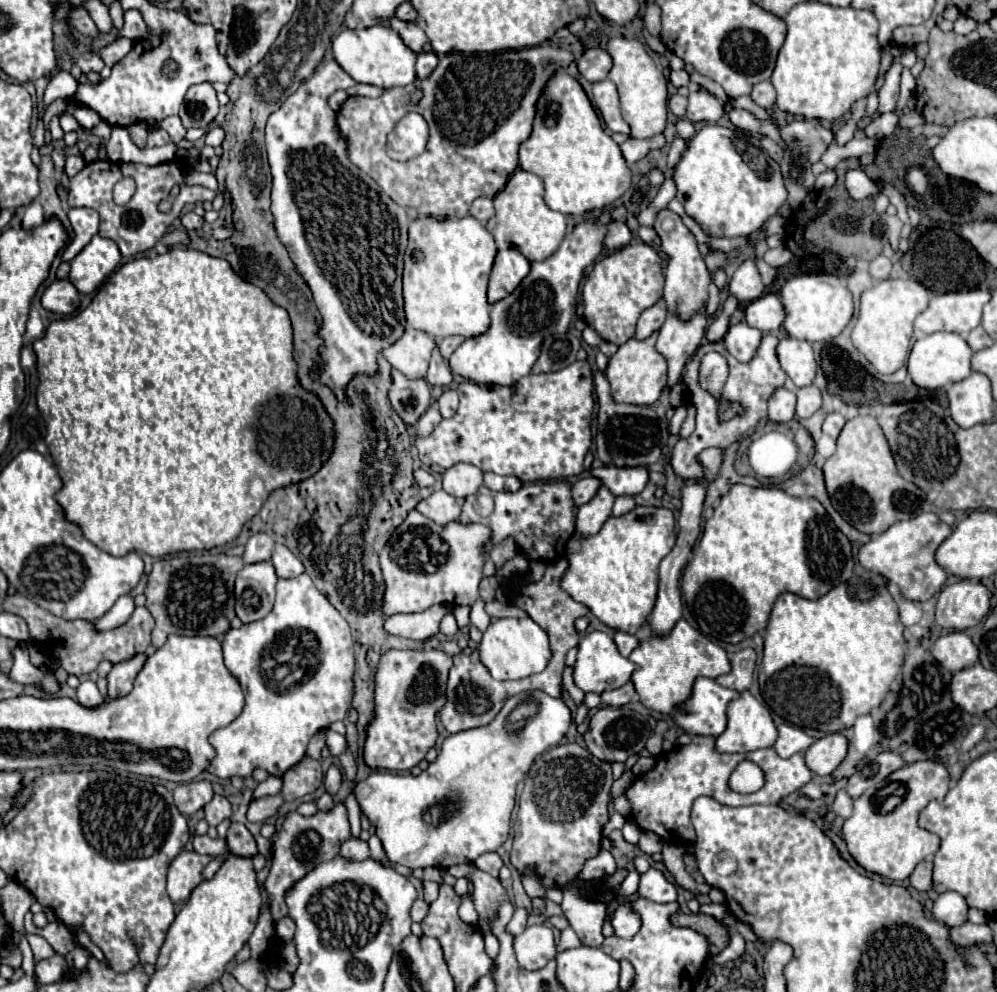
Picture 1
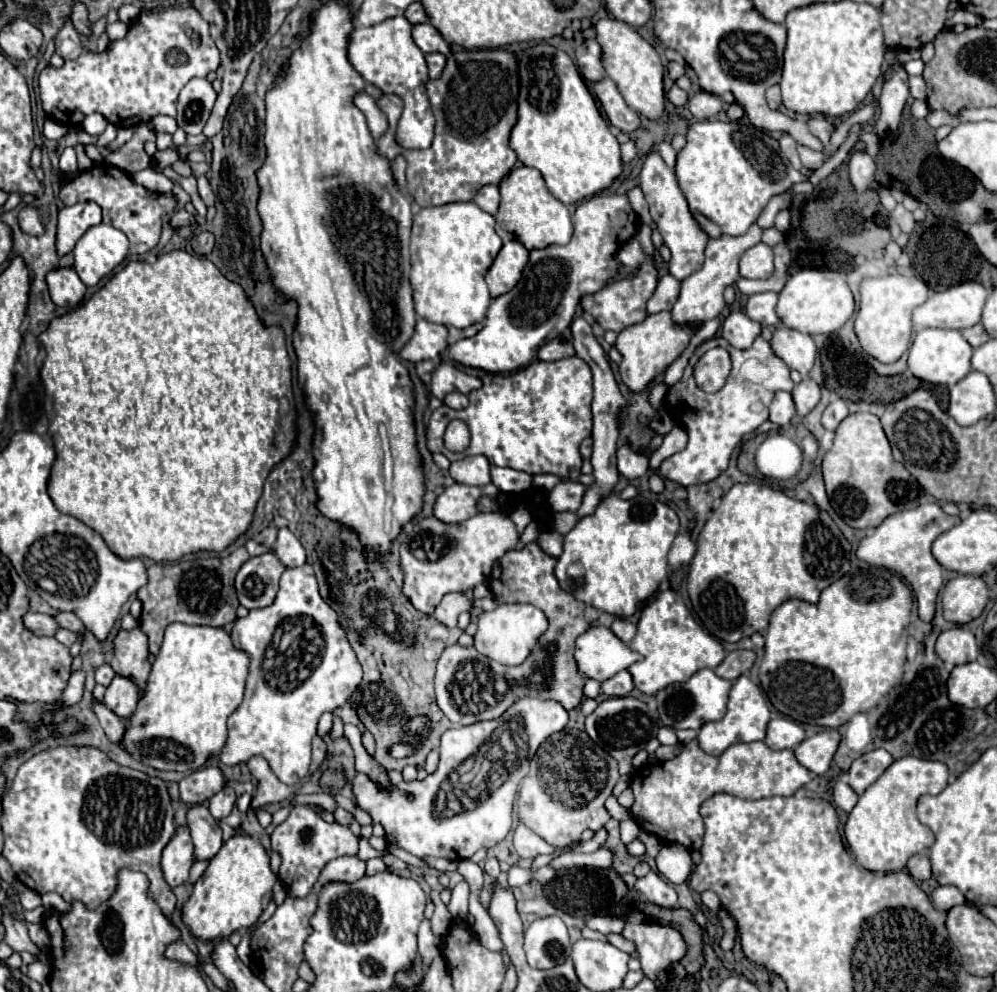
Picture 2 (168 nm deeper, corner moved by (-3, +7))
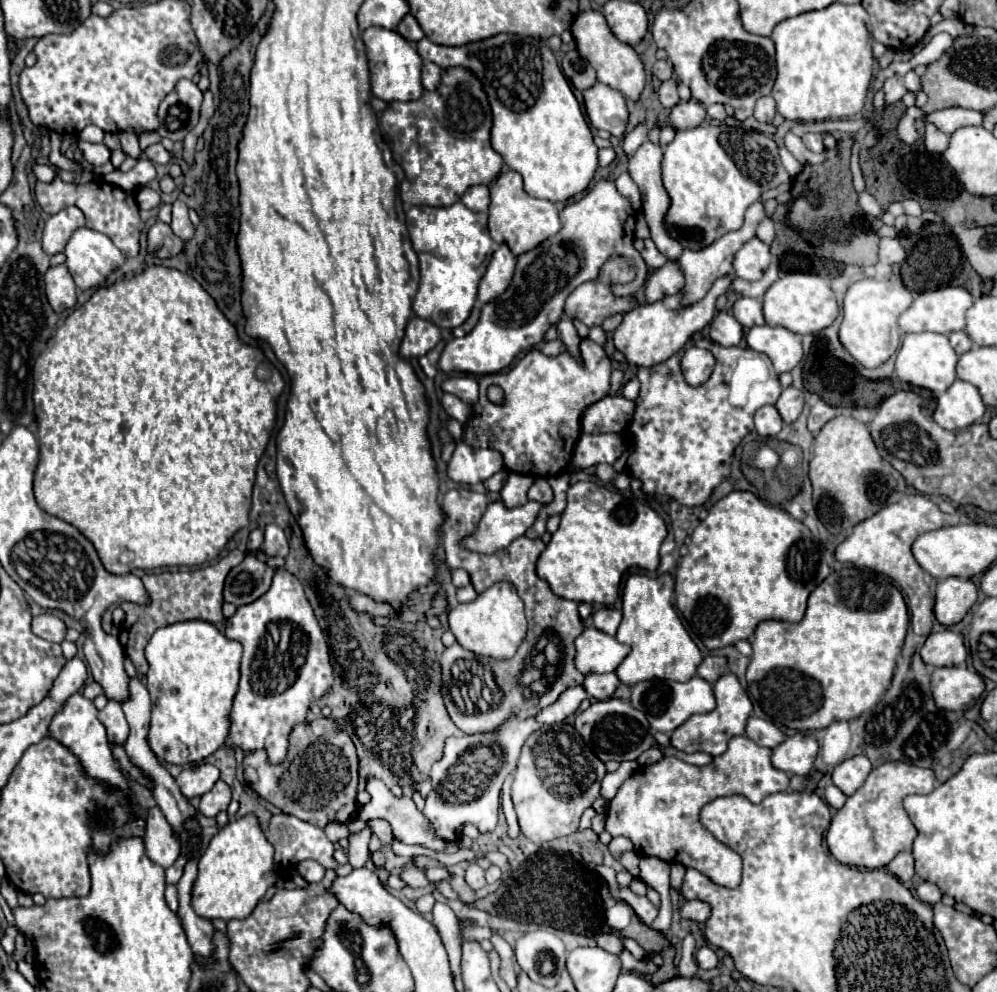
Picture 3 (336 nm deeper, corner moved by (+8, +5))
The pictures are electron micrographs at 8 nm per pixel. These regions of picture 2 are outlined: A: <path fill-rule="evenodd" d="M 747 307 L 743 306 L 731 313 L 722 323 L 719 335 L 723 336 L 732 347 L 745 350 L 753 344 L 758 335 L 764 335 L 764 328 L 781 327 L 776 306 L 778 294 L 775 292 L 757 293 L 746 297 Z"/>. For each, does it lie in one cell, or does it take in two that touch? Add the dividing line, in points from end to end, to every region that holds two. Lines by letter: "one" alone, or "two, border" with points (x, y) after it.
A: two, border (742, 308), (750, 318), (764, 327)

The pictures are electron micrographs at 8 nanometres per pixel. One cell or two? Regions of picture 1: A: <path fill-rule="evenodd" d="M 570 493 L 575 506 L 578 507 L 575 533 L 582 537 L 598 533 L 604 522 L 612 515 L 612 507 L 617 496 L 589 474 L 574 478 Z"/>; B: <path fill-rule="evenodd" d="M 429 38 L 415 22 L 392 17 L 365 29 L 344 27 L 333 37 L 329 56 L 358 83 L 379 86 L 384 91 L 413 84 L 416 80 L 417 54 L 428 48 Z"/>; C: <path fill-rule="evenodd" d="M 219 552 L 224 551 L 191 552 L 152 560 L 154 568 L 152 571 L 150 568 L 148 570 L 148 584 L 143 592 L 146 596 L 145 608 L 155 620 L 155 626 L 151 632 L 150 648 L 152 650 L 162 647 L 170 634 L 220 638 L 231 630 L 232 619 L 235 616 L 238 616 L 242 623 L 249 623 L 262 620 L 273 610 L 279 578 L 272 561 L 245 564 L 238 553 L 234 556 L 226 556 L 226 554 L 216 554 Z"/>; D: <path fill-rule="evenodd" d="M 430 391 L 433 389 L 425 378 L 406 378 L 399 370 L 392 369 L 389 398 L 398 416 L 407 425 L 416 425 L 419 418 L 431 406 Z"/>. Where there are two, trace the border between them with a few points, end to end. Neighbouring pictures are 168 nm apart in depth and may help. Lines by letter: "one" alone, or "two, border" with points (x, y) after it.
A: two, border (601, 485), (588, 501), (578, 507)
B: two, border (381, 24), (388, 24), (416, 55)
C: two, border (245, 564), (235, 574), (234, 579), (233, 594), (234, 612), (236, 615)
D: one

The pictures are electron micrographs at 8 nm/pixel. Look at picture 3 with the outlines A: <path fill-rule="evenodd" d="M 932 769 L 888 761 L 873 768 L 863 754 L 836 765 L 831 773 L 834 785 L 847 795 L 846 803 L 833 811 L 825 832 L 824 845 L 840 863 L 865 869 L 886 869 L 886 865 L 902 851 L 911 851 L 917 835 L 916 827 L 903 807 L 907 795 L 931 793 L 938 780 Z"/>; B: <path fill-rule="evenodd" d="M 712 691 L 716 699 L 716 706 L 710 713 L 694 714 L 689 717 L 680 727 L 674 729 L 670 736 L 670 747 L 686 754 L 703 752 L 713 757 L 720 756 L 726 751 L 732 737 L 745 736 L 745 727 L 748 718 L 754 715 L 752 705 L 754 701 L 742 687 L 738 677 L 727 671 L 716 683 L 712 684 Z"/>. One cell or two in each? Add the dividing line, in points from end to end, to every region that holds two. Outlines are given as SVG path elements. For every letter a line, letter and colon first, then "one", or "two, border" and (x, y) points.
A: two, border (872, 767), (863, 783), (847, 796)
B: one

